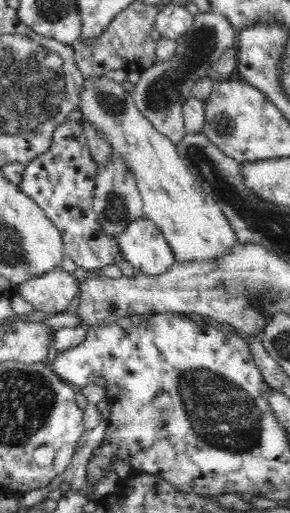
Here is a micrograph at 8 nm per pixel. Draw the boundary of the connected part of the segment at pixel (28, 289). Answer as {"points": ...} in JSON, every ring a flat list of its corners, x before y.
{"points":[[62,268,22,282,16,288,17,294,20,294,35,312,42,312,45,316,68,313,71,302,80,290,75,274,71,275]]}

